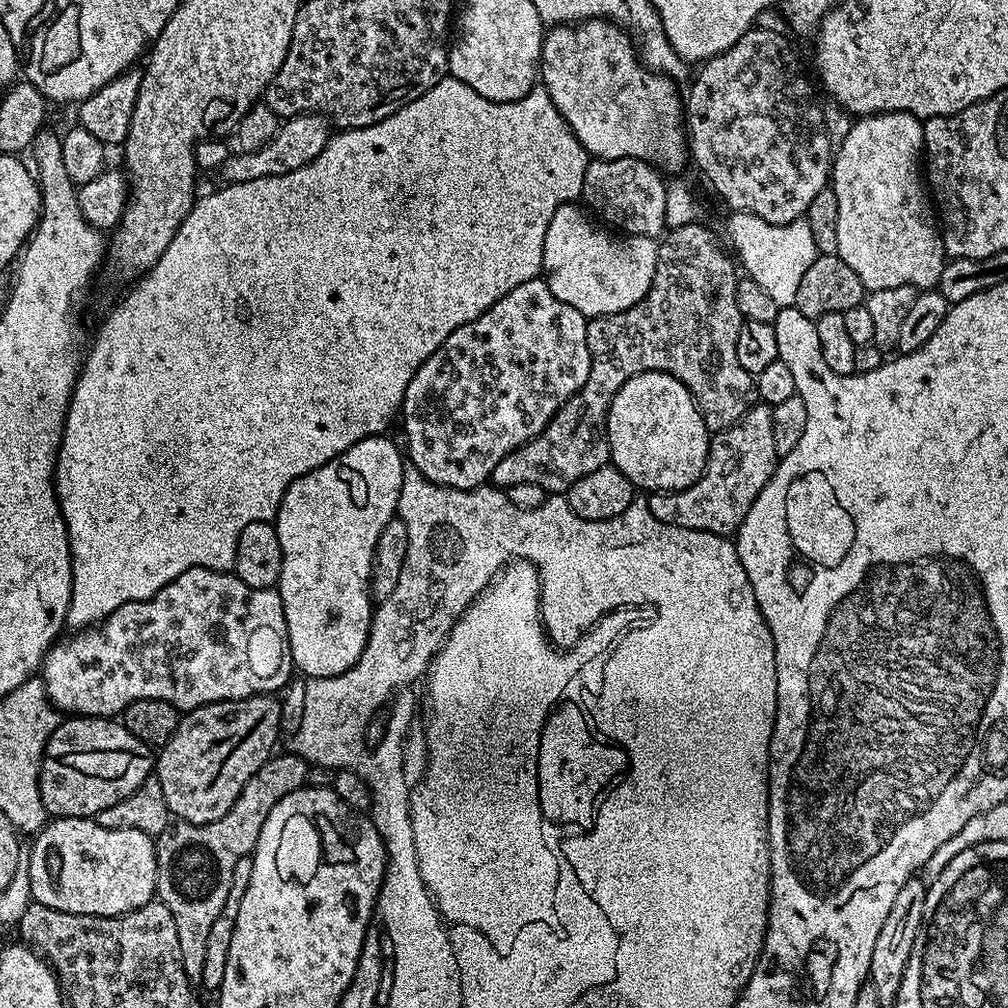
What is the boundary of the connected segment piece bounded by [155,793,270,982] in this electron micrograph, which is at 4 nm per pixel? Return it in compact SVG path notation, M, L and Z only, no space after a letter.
M239 793L234 806L230 806L230 810L226 810L226 814L222 814L222 818L218 818L214 822L206 822L205 824L172 822L169 823L166 830L162 830L160 836L155 837L156 896L164 903L166 910L170 910L170 914L174 914L174 927L178 930L178 950L182 954L182 970L186 970L188 979L193 982L199 982L202 978L202 966L206 962L206 938L210 938L210 930L214 927L214 918L218 918L218 914L222 914L222 906L226 906L226 894L230 894L230 878L234 878L234 865L238 863L238 858L251 856L256 851L258 834L262 830L262 816L264 816L264 812L270 812L270 810L266 810L266 804L270 804L268 798L242 798L242 793Z

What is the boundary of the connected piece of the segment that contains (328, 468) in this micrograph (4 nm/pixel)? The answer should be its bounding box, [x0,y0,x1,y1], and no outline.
[275,435,406,680]

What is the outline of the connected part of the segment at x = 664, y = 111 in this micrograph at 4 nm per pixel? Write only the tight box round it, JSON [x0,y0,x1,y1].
[538,18,690,174]

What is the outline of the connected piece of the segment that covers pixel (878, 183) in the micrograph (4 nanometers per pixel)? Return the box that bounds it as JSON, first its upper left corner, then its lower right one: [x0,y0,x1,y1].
[830,112,946,292]

